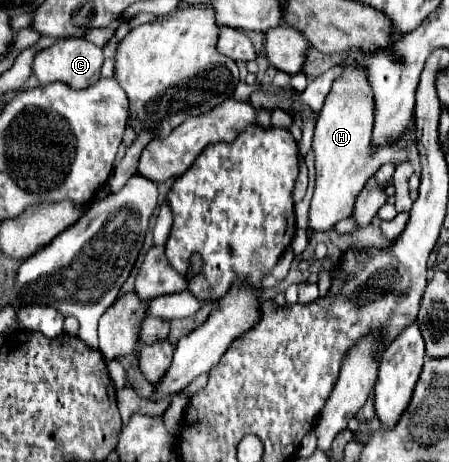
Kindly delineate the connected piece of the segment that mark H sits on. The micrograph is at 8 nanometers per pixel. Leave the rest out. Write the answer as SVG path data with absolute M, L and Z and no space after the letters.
M341 60L341 62L345 62L345 68L343 68L343 72L341 72L341 76L339 78L335 78L335 82L333 82L333 86L331 86L331 92L329 92L329 96L325 98L325 104L323 104L323 108L321 108L321 112L319 112L319 116L317 116L317 124L315 124L315 136L313 136L313 152L315 152L315 170L317 170L317 178L315 178L315 194L313 194L313 200L311 200L311 210L309 210L309 228L313 230L313 232L325 232L325 230L329 230L329 228L333 228L339 220L345 220L345 218L349 218L351 214L353 214L353 204L355 204L355 200L357 200L357 192L361 192L361 188L365 186L365 182L381 168L381 166L385 166L385 164L393 164L393 166L399 166L399 164L403 164L403 162L407 162L409 158L407 158L407 152L403 152L403 150L399 150L399 148L385 148L385 150L377 150L375 154L371 154L369 152L369 144L371 144L371 130L373 130L373 116L375 116L375 100L373 100L373 88L369 88L369 78L365 76L365 70L363 68L357 68L357 64L349 64L347 60Z

